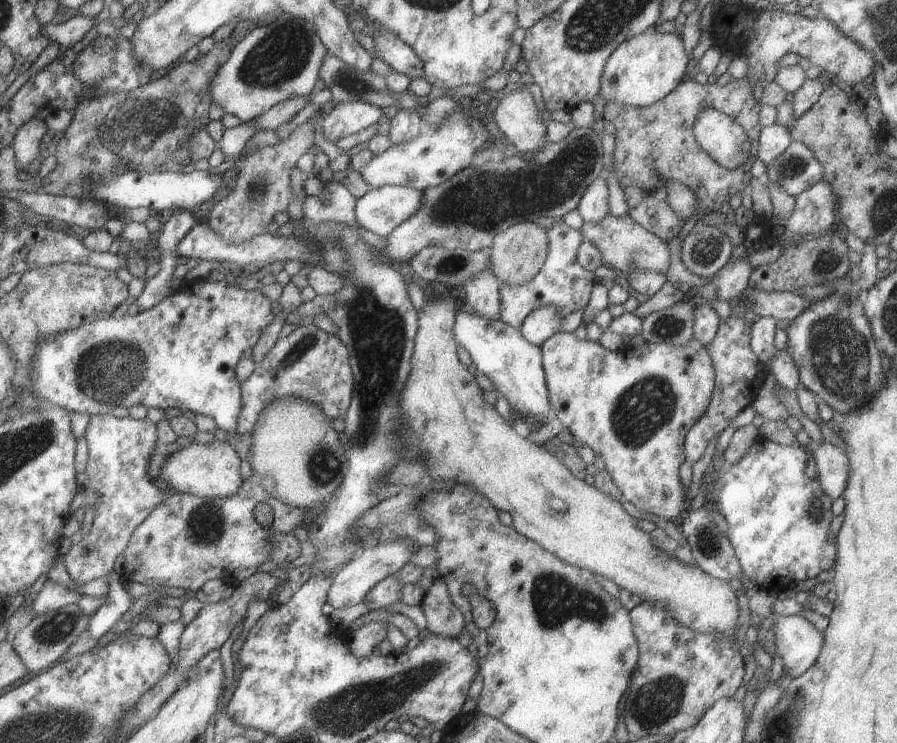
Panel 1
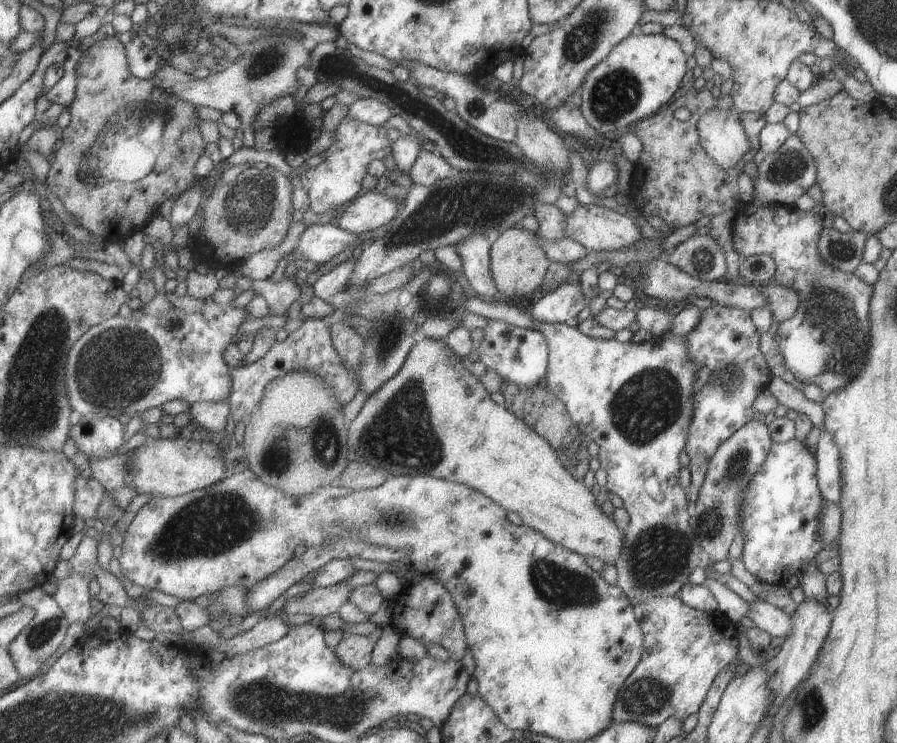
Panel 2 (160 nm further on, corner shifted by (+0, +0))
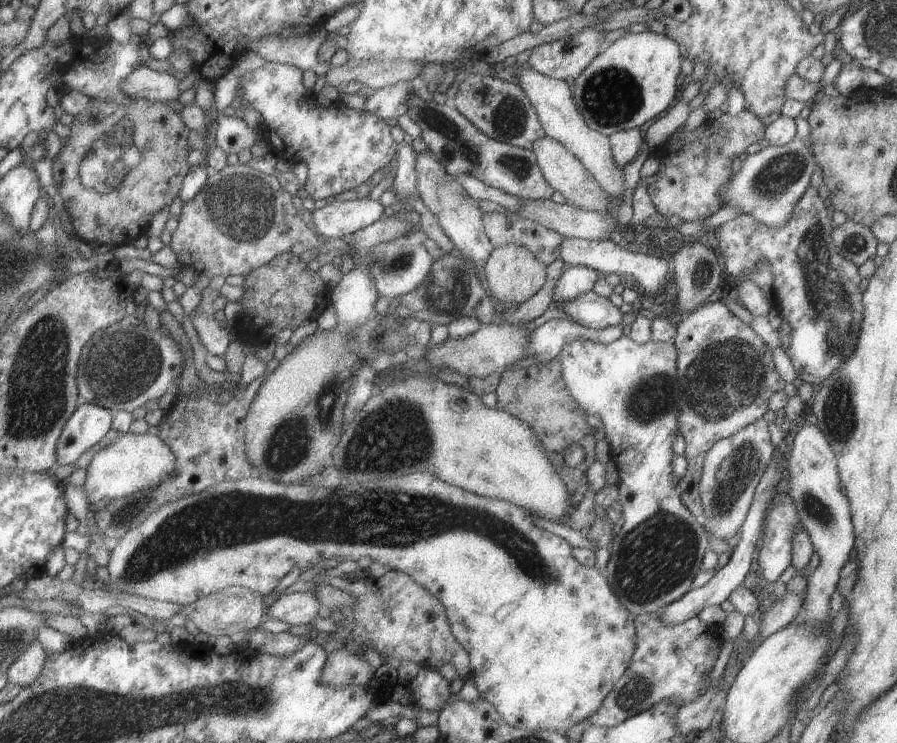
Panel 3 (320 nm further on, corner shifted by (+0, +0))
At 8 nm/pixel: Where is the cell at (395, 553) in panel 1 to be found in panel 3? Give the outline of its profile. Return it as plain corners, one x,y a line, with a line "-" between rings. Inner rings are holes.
294,592
289,595
281,595
273,600
265,610
263,619
275,618
285,624
297,625
311,623
317,615
319,607
316,598
309,592

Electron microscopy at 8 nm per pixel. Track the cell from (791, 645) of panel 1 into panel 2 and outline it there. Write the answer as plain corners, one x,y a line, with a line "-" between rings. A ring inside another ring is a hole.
762,600
748,603
746,617
759,628
767,632
773,638
783,641
786,630
790,627
790,616
781,609

